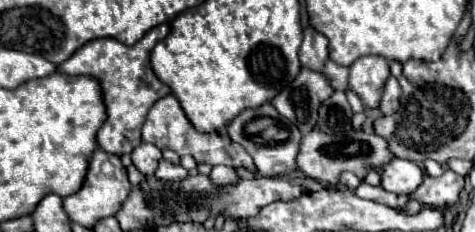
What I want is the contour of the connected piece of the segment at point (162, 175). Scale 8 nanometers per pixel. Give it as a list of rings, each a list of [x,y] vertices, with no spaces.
[[[160,161],[158,169],[156,169],[156,179],[158,181],[182,181],[188,177],[188,171],[182,165],[172,165],[168,161]]]

